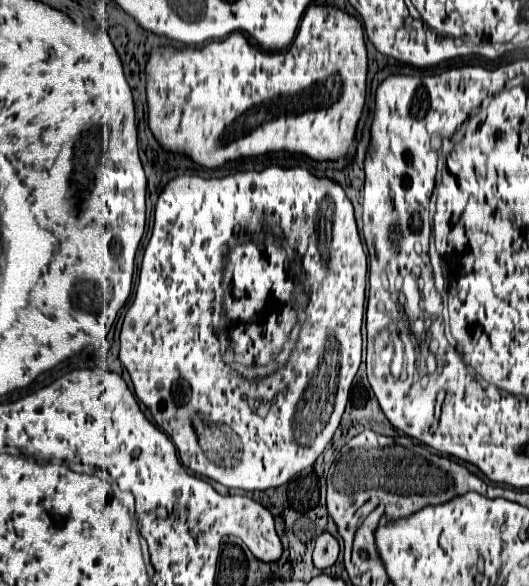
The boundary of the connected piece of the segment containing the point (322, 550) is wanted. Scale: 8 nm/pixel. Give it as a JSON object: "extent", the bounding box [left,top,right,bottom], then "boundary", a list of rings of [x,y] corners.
{"extent":[312,532,340,570],"boundary":[[[328,532],[320,534],[318,540],[316,540],[314,558],[312,558],[312,560],[314,560],[314,566],[316,566],[318,570],[330,568],[330,566],[336,562],[338,552],[340,552],[340,548],[338,548],[338,540],[336,540],[334,536],[330,536]]]}

